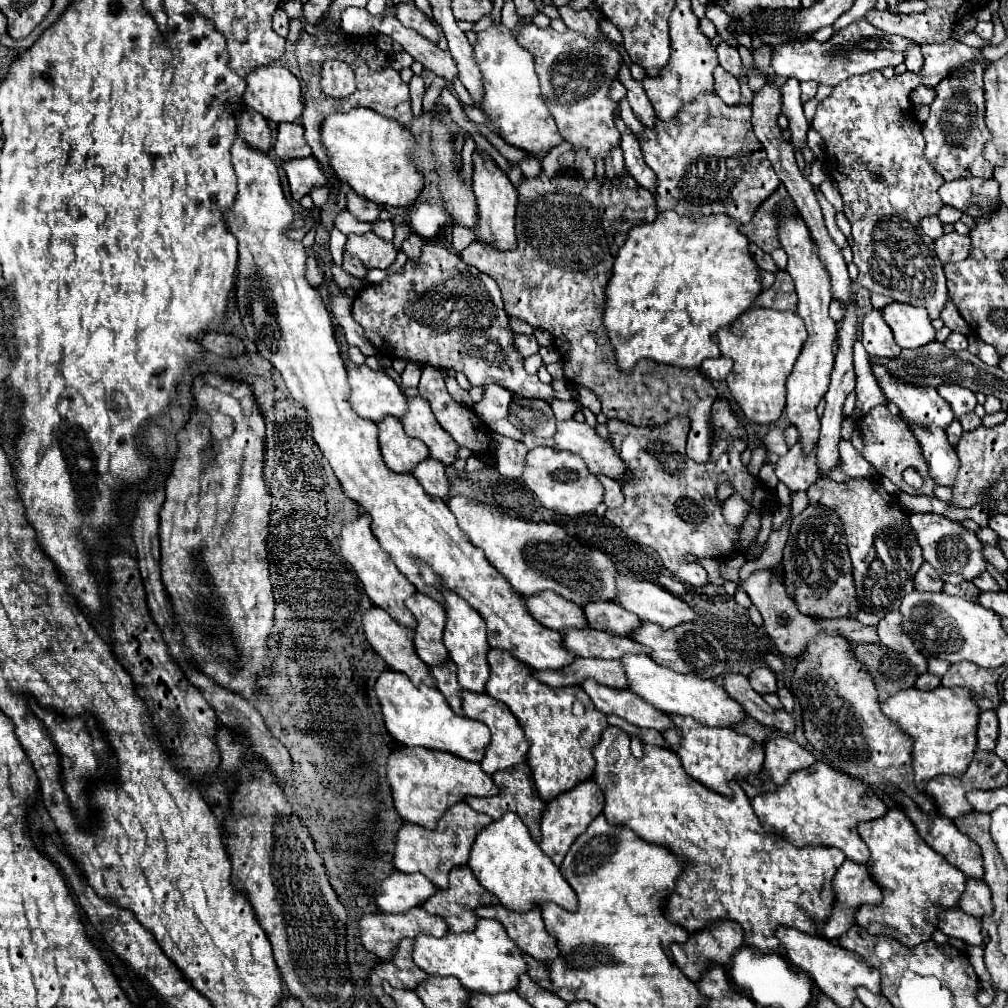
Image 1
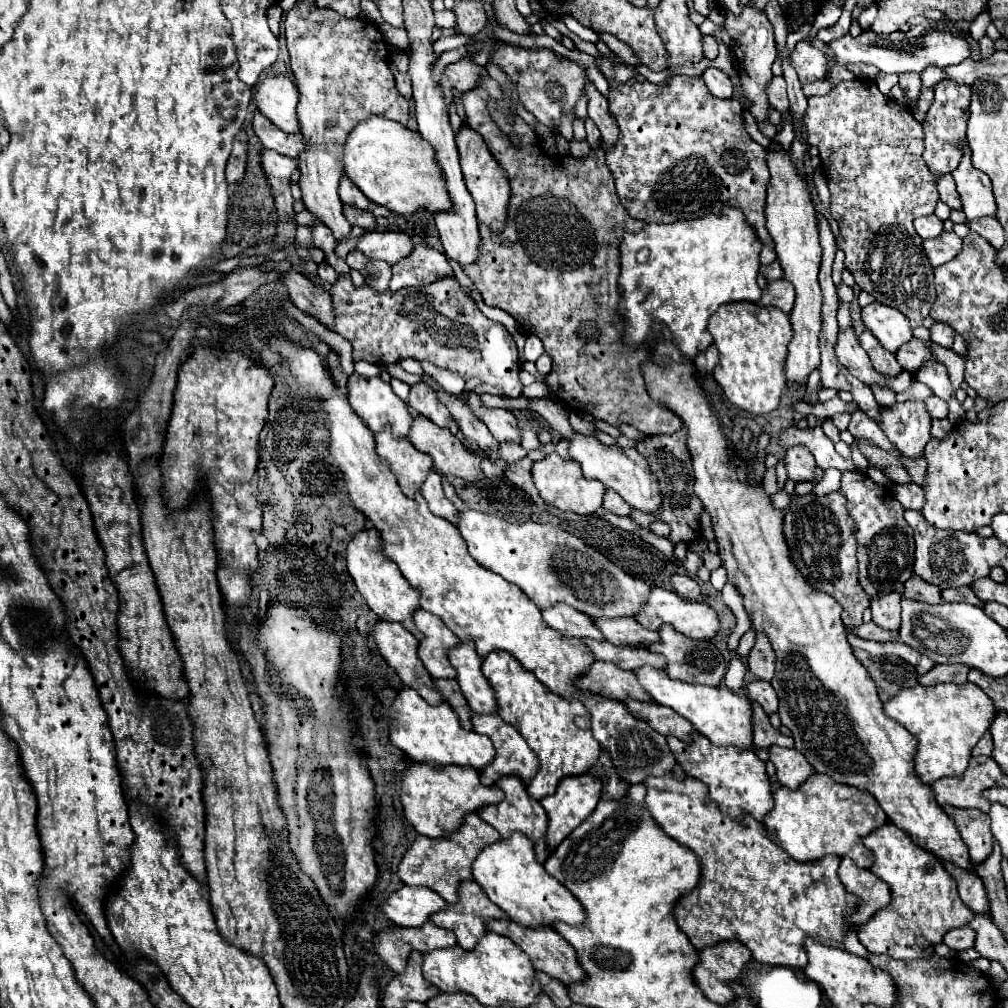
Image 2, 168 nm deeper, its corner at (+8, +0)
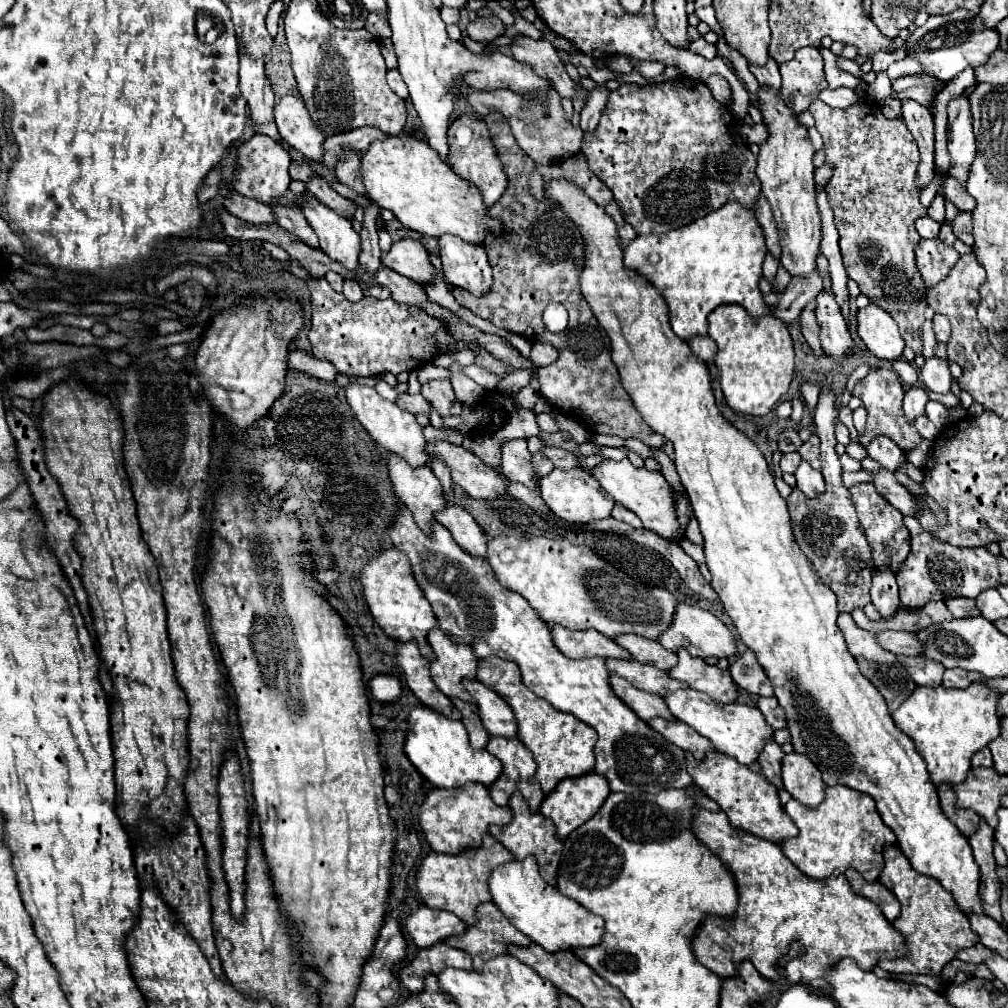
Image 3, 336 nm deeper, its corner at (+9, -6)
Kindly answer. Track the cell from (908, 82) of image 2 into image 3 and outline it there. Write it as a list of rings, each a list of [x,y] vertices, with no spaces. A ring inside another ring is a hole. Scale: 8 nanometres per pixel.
[[[902,101],[902,119],[908,125],[908,131],[914,135],[920,147],[920,165],[918,165],[918,191],[934,179],[934,119],[930,111],[916,101]]]

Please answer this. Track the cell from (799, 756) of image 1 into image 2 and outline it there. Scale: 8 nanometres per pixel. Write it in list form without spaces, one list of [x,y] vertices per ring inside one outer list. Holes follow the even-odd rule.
[[[775,745],[769,749],[769,757],[777,769],[779,785],[785,785],[789,789],[799,787],[799,783],[813,773],[813,767],[797,749],[785,749]]]

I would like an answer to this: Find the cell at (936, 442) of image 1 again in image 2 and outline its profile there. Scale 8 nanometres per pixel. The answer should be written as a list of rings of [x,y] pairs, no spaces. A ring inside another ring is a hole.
[[[905,401],[905,403],[897,403],[893,407],[881,407],[879,413],[879,425],[883,429],[883,433],[889,437],[889,441],[909,459],[917,459],[923,457],[923,449],[927,445],[927,441],[931,439],[931,417],[927,413],[927,409],[923,409],[921,401]]]

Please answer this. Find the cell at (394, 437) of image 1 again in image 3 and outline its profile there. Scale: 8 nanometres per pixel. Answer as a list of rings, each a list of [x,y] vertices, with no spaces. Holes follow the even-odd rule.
[[[390,455],[388,471],[400,503],[412,513],[416,525],[432,535],[434,515],[446,507],[442,485],[432,469],[428,465],[414,469],[398,455]]]

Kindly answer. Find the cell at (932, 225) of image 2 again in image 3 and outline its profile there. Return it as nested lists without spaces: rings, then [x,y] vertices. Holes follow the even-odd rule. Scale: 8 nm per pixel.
[[[926,215],[926,217],[920,217],[920,219],[916,221],[916,231],[918,231],[918,235],[924,237],[924,239],[934,239],[934,237],[938,237],[940,223],[934,221],[934,219],[930,219],[930,217]]]

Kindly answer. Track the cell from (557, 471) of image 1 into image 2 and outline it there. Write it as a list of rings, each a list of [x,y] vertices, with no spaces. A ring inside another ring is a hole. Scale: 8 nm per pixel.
[[[551,453],[551,455],[543,457],[541,461],[533,463],[531,477],[533,477],[533,483],[535,483],[541,499],[559,511],[591,515],[591,513],[595,513],[597,507],[601,507],[605,485],[599,481],[587,481],[583,477],[581,465],[577,461],[571,461],[571,459],[567,461],[567,459],[561,459],[557,453]]]

